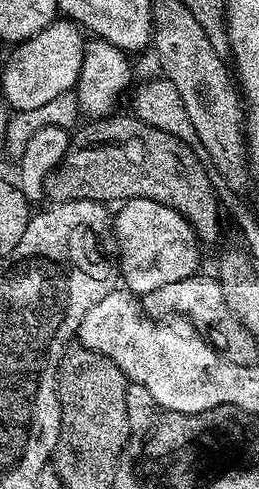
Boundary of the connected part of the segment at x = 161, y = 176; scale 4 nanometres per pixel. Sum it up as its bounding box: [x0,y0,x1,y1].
[43,113,219,243]

